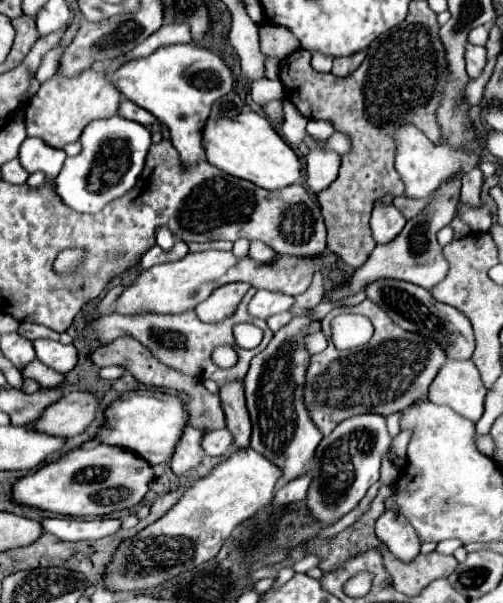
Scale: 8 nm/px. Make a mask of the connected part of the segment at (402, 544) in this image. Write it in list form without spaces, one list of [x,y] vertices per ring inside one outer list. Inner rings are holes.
[[[385,510],[375,524],[375,532],[377,532],[379,540],[399,560],[411,562],[411,558],[415,558],[419,554],[421,540],[417,536],[415,528],[411,526],[411,522],[399,510]]]

